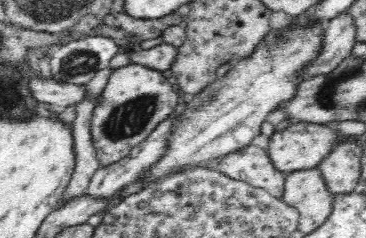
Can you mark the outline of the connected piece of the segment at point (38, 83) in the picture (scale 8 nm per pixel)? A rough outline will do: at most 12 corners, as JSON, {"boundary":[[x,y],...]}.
{"boundary":[[31,76],[28,88],[40,105],[62,109],[81,102],[84,86],[41,81]]}

